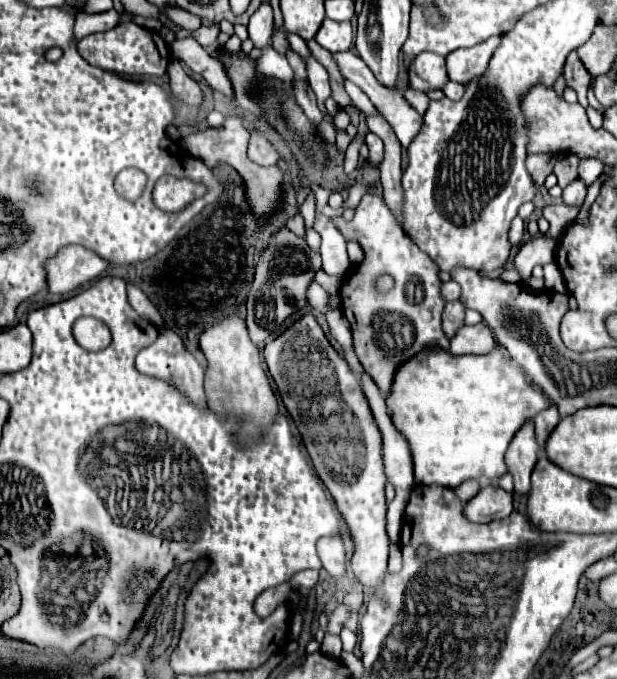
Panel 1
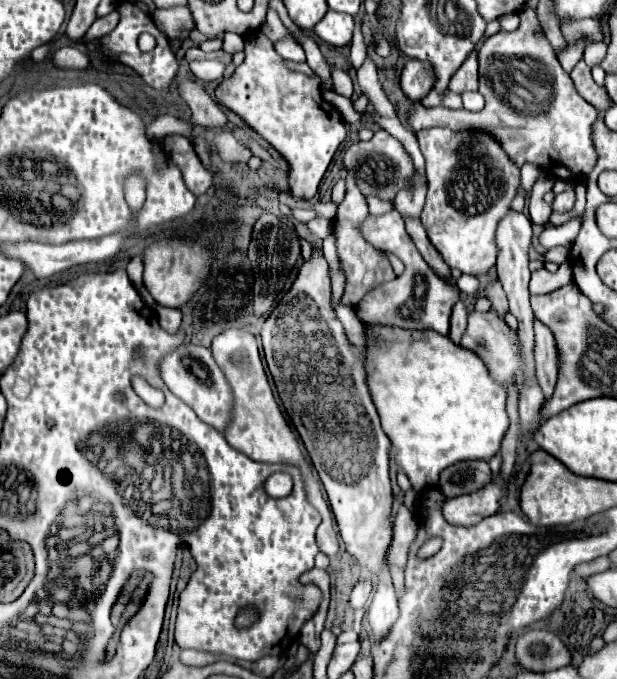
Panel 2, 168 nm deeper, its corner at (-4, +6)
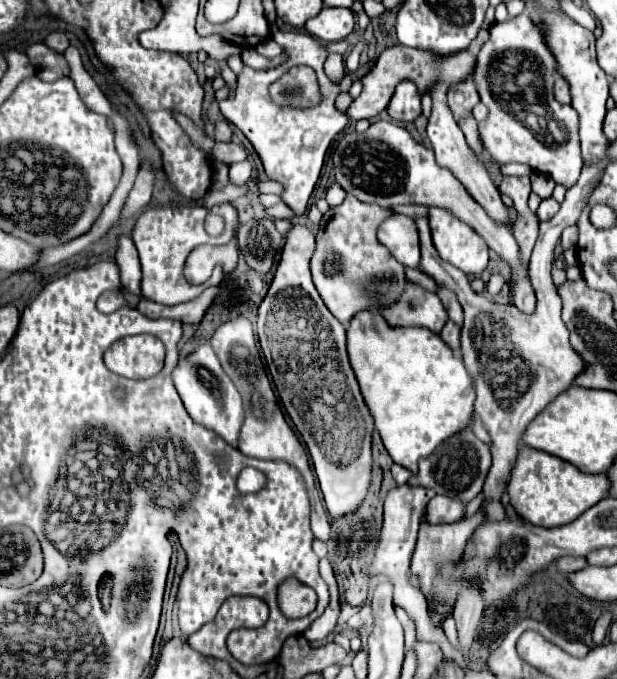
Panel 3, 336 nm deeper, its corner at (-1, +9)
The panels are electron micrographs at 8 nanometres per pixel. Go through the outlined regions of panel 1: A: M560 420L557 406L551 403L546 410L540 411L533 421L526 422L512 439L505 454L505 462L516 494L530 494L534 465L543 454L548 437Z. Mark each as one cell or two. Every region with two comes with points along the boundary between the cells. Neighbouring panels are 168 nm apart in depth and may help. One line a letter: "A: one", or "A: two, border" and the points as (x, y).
A: two, border (533, 420), (535, 442), (543, 450)

